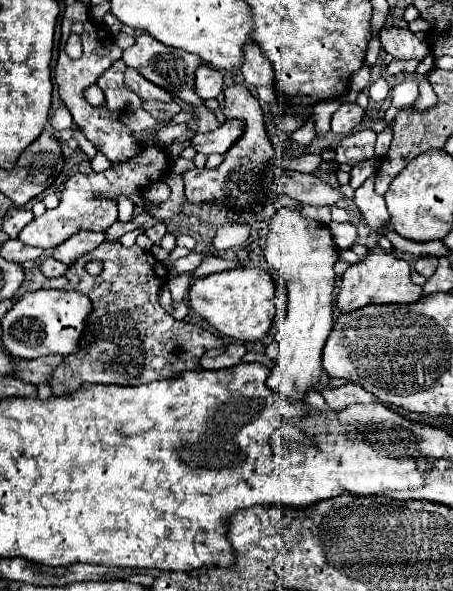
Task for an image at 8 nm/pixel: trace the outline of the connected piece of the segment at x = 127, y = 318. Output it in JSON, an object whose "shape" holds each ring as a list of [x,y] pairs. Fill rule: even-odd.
{"shape":[[[118,240],[116,242],[102,242],[98,248],[86,252],[80,256],[64,274],[68,278],[68,290],[78,290],[86,294],[92,304],[94,312],[90,316],[90,324],[86,326],[86,336],[82,340],[82,348],[66,356],[66,360],[52,372],[52,390],[56,396],[68,396],[72,390],[76,390],[82,382],[88,384],[118,384],[118,386],[140,386],[146,382],[162,380],[162,378],[174,378],[186,370],[198,370],[200,358],[206,350],[222,346],[222,338],[184,320],[174,320],[158,302],[158,292],[164,286],[168,278],[168,270],[162,262],[154,258],[154,254],[132,246],[124,248]],[[92,260],[100,260],[104,264],[104,270],[100,276],[90,276],[86,272],[86,264]]]}

